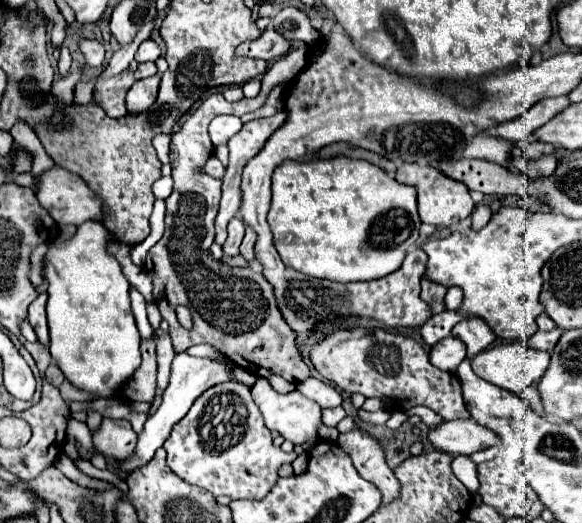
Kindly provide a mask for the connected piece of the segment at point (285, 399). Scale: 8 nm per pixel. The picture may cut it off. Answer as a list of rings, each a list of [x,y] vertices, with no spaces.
[[[259,377],[255,387],[251,389],[253,393],[253,399],[257,403],[257,407],[261,409],[263,413],[263,419],[265,419],[265,425],[271,429],[271,431],[279,431],[285,439],[293,441],[295,445],[307,445],[311,441],[311,433],[315,437],[315,433],[319,433],[319,419],[321,419],[321,407],[317,403],[313,403],[311,399],[303,397],[299,391],[291,391],[287,395],[281,395],[277,393],[267,379]]]

